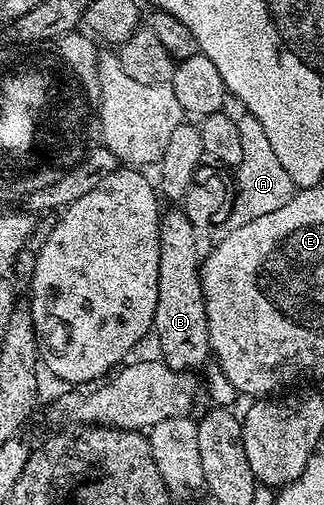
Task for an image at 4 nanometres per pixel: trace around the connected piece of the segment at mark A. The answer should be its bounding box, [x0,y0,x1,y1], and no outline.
[228,112,294,229]

